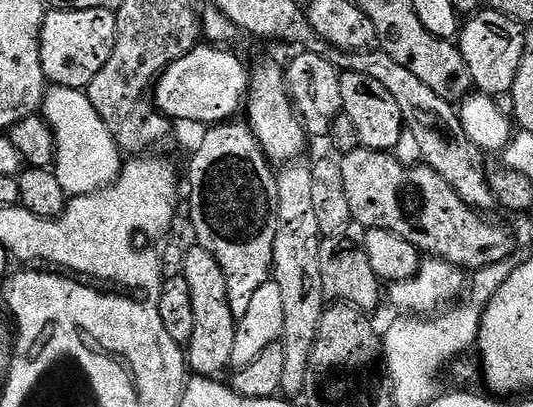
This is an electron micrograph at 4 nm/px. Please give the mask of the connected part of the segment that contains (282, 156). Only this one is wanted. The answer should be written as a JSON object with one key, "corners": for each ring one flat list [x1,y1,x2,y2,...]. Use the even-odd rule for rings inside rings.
{"corners":[[265,61,249,75,249,91,243,106,249,130,259,139,261,150,273,163,288,163,302,156,307,142,307,130,293,107,289,84,285,81,284,68,273,61]]}

